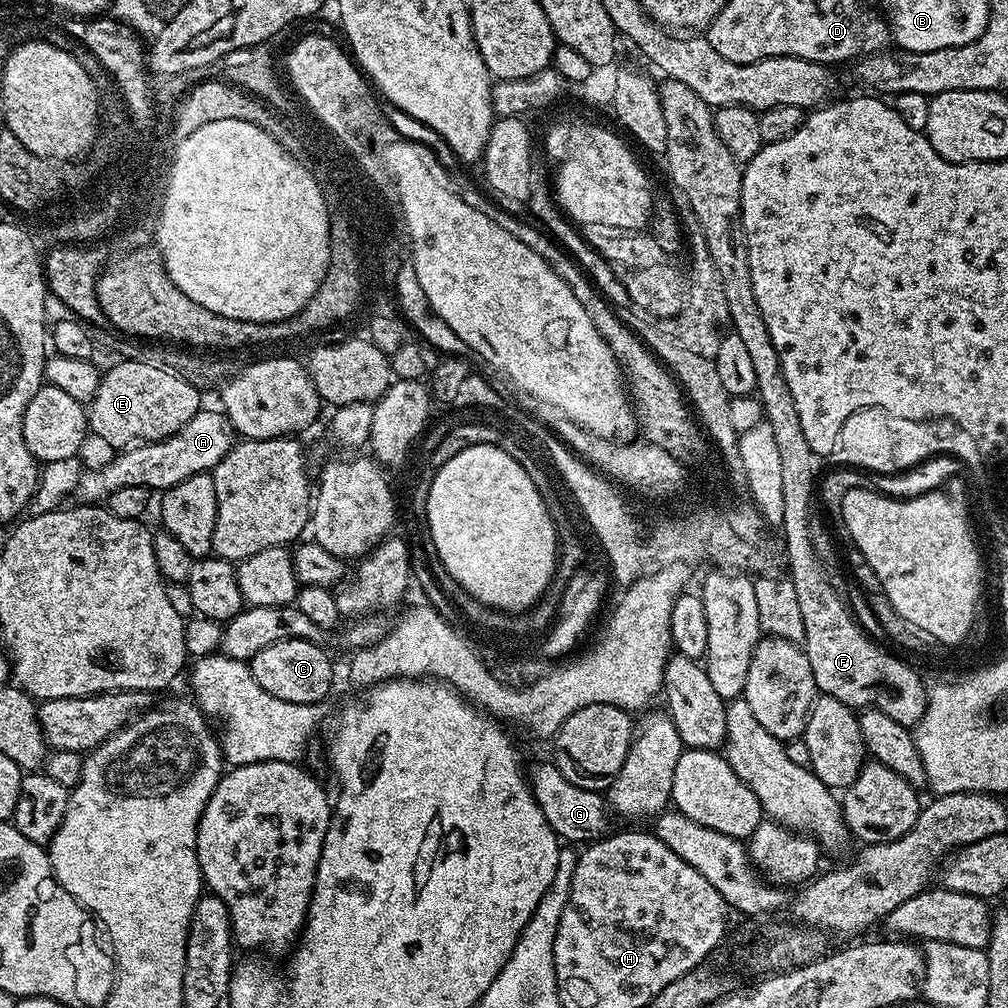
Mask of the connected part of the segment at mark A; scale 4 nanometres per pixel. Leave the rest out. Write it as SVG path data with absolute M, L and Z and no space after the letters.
M208 406L201 407L199 412L172 436L155 442L137 442L123 450L117 451L113 460L100 464L97 468L88 468L77 475L74 480L74 496L84 506L100 506L107 501L114 490L122 490L122 486L143 486L149 490L167 490L178 486L191 476L200 472L211 473L212 469L226 458L234 443L232 423L223 411L211 412Z

